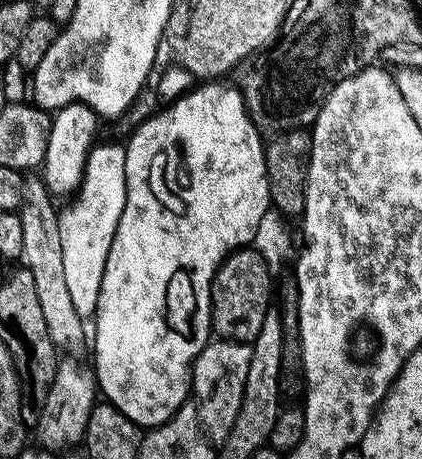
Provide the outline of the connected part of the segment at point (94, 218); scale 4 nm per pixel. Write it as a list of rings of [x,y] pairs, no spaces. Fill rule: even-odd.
[[[98,142],[89,152],[85,162],[85,172],[81,185],[72,196],[69,208],[59,215],[59,241],[63,244],[64,279],[68,292],[71,293],[72,304],[81,319],[89,321],[97,314],[99,305],[99,289],[103,285],[103,269],[107,265],[107,253],[111,253],[111,241],[115,237],[115,229],[119,225],[119,217],[123,217],[123,205],[127,201],[127,177],[125,176],[125,148],[119,142]]]

